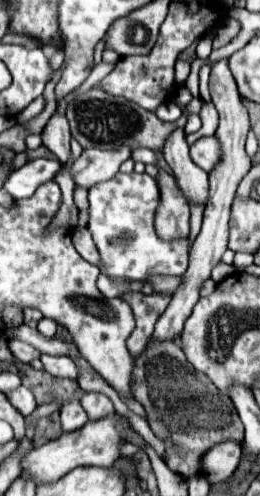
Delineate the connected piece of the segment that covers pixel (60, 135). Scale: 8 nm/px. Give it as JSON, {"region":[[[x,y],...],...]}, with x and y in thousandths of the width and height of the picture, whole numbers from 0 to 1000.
{"region":[[[208,230],[192,238],[192,246],[177,250],[169,266],[162,266],[162,290],[238,327],[254,331],[277,315],[269,306],[269,258],[262,258],[262,242],[246,234]]]}

